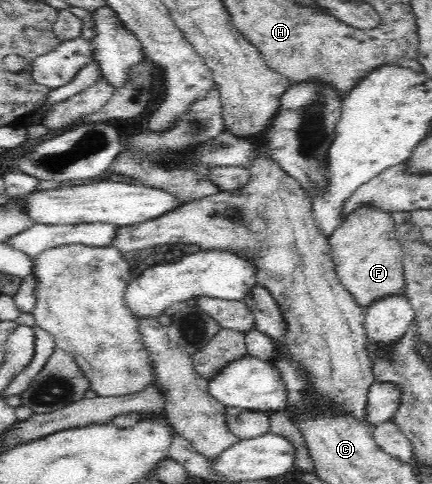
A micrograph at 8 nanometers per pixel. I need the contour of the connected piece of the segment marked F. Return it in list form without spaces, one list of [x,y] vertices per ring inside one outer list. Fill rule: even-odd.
[[[367,204],[344,217],[345,222],[328,237],[337,277],[361,306],[391,294],[403,294],[405,285],[403,251],[396,238],[391,212]]]

